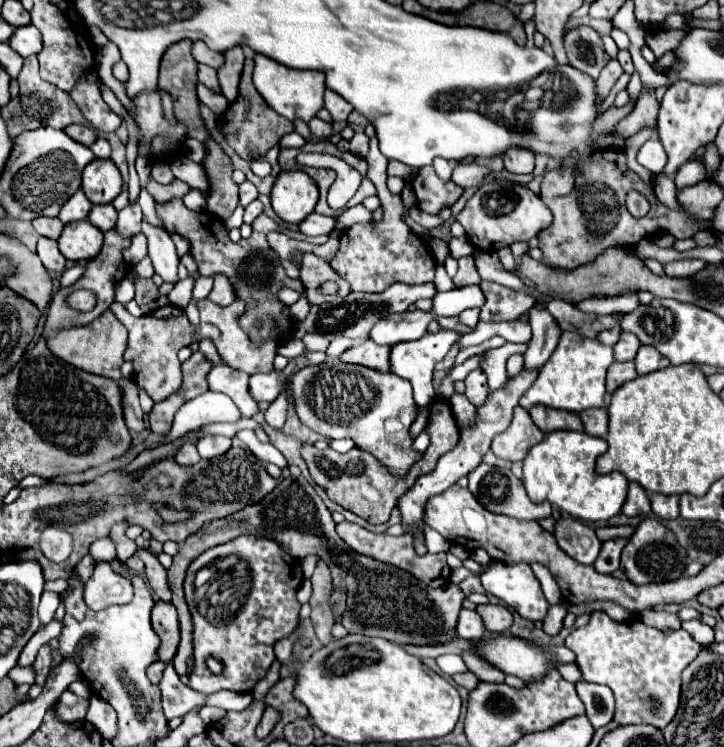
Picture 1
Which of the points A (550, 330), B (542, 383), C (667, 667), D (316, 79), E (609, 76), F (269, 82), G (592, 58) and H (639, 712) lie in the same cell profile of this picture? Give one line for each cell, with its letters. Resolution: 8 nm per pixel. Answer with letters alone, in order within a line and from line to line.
A
B
C H
D F
E
G

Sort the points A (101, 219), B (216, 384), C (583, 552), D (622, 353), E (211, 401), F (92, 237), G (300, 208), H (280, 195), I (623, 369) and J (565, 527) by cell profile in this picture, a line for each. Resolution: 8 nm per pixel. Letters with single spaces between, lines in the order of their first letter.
A
B
C J
D
E
F
G H
I

